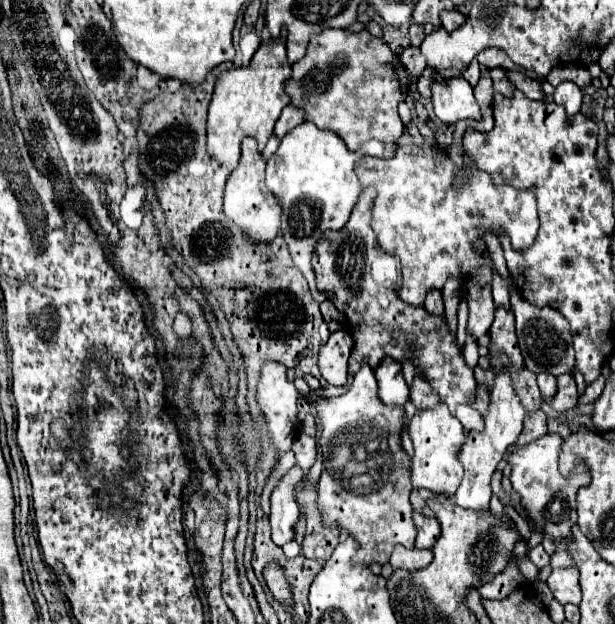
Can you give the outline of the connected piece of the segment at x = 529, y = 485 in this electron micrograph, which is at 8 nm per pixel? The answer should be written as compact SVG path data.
M545 434L525 446L515 446L515 450L509 456L509 466L511 466L511 484L515 492L521 496L521 504L527 510L535 530L545 530L553 536L555 546L559 546L557 554L553 556L551 566L561 568L561 566L571 566L573 558L565 552L565 544L569 544L571 536L571 526L577 522L577 490L585 484L589 484L591 476L585 472L583 466L577 466L571 476L561 476L557 460L559 460L559 450L561 450L561 436L559 434Z

